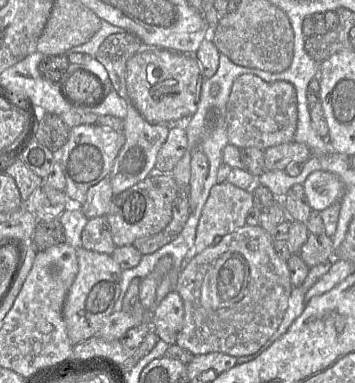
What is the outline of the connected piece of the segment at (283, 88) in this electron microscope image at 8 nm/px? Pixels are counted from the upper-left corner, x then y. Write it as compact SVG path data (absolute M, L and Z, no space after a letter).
M242 74L231 87L227 102L228 143L239 149L269 147L294 140L297 128L297 96L294 86L286 81L265 82L256 75Z

